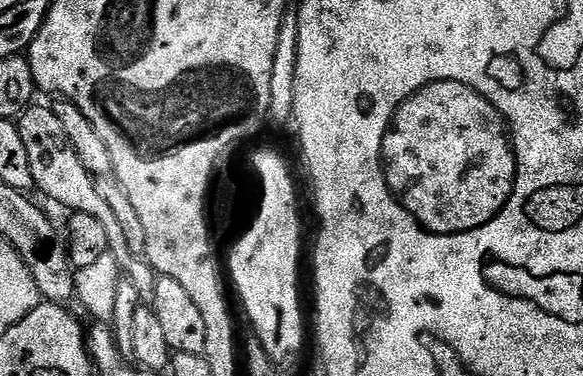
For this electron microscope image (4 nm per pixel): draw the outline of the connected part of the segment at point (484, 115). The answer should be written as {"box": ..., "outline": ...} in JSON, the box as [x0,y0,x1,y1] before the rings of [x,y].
{"box":[375,78,518,238],"outline":[[[431,78],[421,86],[416,86],[400,104],[396,104],[390,117],[386,119],[386,125],[375,142],[379,154],[380,172],[382,174],[382,186],[386,186],[386,194],[390,194],[390,202],[402,210],[402,214],[412,216],[422,226],[422,234],[430,234],[430,238],[466,238],[466,234],[478,234],[478,230],[486,230],[486,226],[494,226],[506,210],[510,210],[512,192],[518,175],[518,157],[514,151],[514,139],[510,132],[510,124],[506,120],[506,110],[490,98],[478,86],[470,86],[470,82],[462,82],[462,78]]]}

